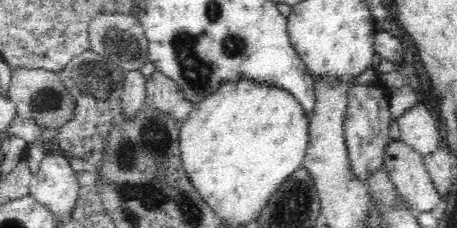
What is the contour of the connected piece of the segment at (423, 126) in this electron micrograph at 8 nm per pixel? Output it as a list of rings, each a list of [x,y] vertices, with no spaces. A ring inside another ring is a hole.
[[[416,101],[402,112],[396,123],[401,142],[423,158],[434,152],[439,144],[440,132],[436,118],[424,102]]]

